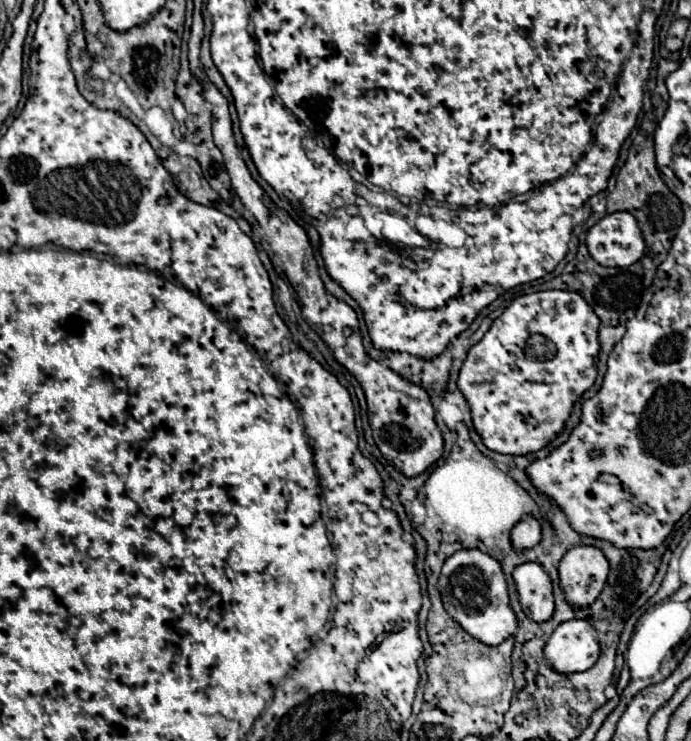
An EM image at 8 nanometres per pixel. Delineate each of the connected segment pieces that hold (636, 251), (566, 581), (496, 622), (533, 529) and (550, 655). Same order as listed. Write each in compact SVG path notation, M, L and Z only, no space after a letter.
M627 211L605 215L589 229L585 243L591 257L606 267L633 265L645 253L639 225Z
M575 547L559 563L559 587L567 603L587 609L601 593L609 573L609 561L595 547Z
M461 549L451 555L439 575L437 589L445 611L475 639L485 645L499 645L517 629L517 619L509 607L507 583L501 565L479 549Z
M531 515L523 517L523 521L519 521L515 525L515 529L511 529L511 545L513 549L531 549L541 541L541 525L537 519L533 519Z
M585 619L567 621L553 631L543 653L557 673L587 671L599 657L595 629Z

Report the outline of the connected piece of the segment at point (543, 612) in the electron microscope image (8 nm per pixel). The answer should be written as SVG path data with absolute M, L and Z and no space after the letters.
M523 563L513 571L517 597L521 609L533 621L549 621L555 609L553 585L549 575L537 563Z

